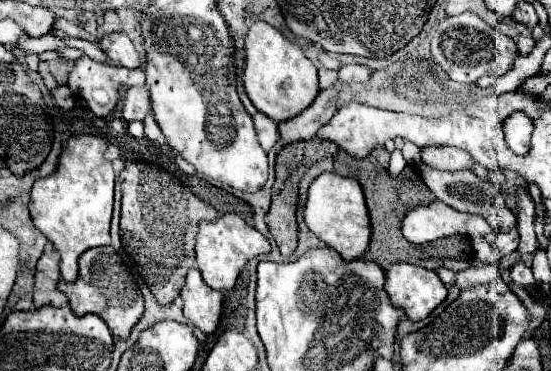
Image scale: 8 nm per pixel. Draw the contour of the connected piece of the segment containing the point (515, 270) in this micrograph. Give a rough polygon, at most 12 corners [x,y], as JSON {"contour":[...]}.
{"contour":[[525,263],[511,267],[513,283],[529,287],[535,283]]}

